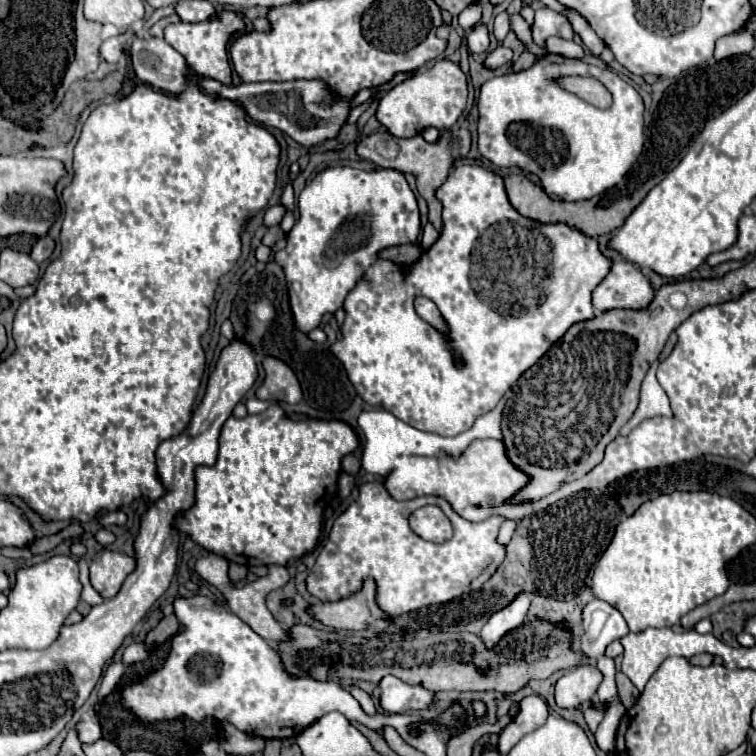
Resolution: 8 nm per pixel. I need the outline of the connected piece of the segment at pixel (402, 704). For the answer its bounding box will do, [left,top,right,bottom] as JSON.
[381,676,435,714]

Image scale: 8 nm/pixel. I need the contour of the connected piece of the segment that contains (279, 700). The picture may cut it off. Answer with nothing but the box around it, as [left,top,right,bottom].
[123,596,389,740]

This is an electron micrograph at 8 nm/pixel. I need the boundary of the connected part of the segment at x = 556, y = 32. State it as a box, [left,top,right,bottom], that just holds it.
[531,6,573,46]

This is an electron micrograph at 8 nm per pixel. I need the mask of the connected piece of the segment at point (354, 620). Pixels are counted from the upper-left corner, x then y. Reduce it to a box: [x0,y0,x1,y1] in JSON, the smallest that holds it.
[309,578,387,630]

